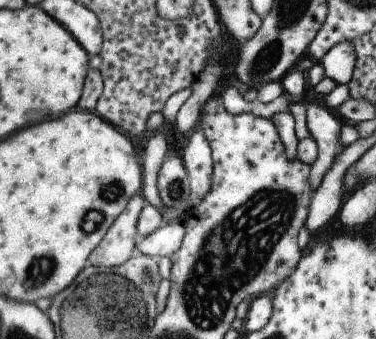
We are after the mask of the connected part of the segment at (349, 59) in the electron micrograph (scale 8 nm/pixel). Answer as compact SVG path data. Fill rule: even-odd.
M344 40L334 44L322 58L320 66L324 68L324 76L330 78L336 86L346 86L352 78L356 66L356 50L354 42Z

